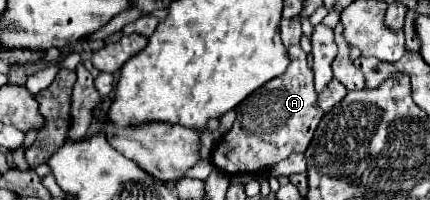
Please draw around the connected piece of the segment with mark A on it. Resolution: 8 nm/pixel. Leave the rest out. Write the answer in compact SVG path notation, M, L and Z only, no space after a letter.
M281 19L279 35L289 51L289 67L283 75L271 79L257 91L253 91L235 111L237 121L233 129L221 139L213 151L213 163L217 169L229 175L253 175L263 169L271 169L291 153L305 153L313 133L325 115L317 107L317 95L313 89L313 71L307 67L305 51L299 45L301 23L299 19Z

